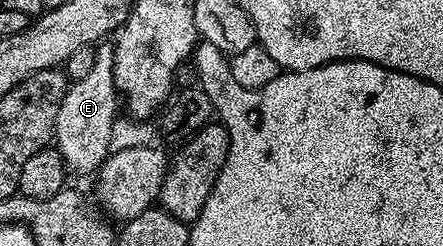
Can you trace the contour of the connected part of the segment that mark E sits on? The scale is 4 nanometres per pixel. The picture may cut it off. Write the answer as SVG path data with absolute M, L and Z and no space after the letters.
M100 44L96 46L90 72L83 80L69 85L62 100L62 108L58 108L54 146L60 151L69 171L77 170L80 174L90 173L89 175L99 171L110 153L108 145L112 139L114 124L118 121L116 106L118 110L118 95L114 84L114 52L111 45Z

